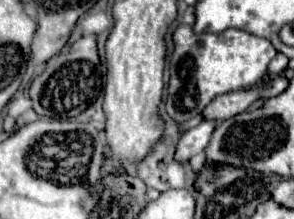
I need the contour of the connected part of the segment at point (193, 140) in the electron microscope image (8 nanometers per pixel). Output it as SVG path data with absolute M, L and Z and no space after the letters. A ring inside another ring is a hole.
M204 119L200 125L188 129L182 133L182 139L176 149L176 159L180 161L190 161L194 155L206 149L206 143L210 143L210 135L214 133L214 119Z

